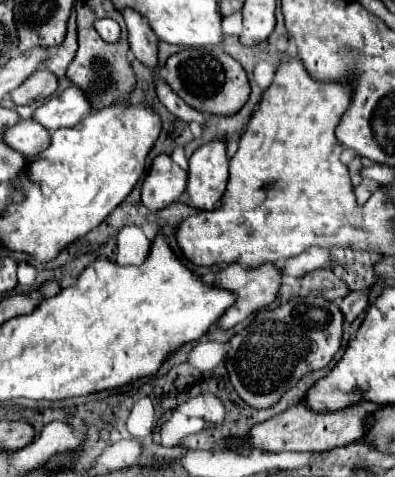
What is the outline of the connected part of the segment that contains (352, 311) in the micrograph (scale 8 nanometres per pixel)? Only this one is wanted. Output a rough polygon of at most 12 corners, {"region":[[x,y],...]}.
{"region":[[350,292],[340,310],[348,324],[366,308],[368,296]]}

